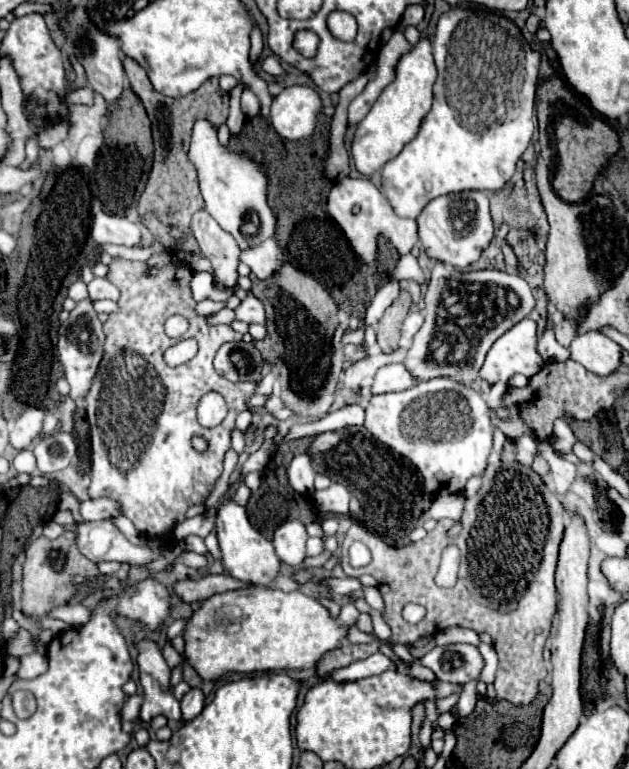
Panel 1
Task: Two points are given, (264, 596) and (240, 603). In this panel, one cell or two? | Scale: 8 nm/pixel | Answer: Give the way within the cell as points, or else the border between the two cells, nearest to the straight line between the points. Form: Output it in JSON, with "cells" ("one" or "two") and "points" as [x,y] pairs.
{"cells":"one","points":[[252,601]]}

